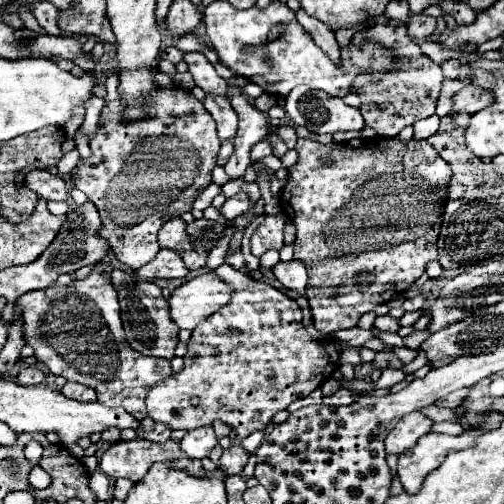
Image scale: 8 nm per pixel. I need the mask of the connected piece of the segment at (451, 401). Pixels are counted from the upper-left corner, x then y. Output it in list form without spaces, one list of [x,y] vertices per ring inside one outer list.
[[[469,388],[458,389],[447,395],[445,398],[437,400],[436,405],[454,410],[462,404],[465,397],[467,397],[467,393],[469,393],[469,390]]]

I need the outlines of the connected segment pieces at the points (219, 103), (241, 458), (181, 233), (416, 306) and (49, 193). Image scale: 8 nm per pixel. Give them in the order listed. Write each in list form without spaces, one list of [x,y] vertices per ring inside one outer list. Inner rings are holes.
[[[207,95],[203,105],[211,113],[211,117],[215,119],[217,135],[221,137],[221,141],[235,137],[235,131],[237,131],[237,113],[233,111],[233,107],[229,103],[229,97]]]
[[[231,443],[229,449],[223,451],[221,459],[219,459],[219,467],[225,469],[229,475],[235,475],[235,473],[241,473],[243,467],[247,465],[247,459],[249,459],[249,453],[241,447],[241,443]]]
[[[179,217],[167,221],[159,231],[159,247],[161,249],[171,249],[171,251],[177,251],[177,253],[193,251],[191,237],[187,235],[185,227],[187,227],[187,223]]]
[[[418,294],[413,298],[406,299],[402,305],[406,312],[418,311],[423,308],[424,301],[427,299],[427,295]]]
[[[31,171],[25,177],[25,187],[29,187],[33,193],[47,201],[67,201],[69,199],[69,187],[63,177],[51,175],[49,171]]]

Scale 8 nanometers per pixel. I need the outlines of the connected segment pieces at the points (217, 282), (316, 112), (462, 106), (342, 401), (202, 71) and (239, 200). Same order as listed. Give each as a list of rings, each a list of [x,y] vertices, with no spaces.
[[[205,271],[199,277],[177,287],[169,297],[169,317],[179,329],[195,329],[201,321],[229,303],[233,291],[215,271]]]
[[[307,85],[295,87],[285,97],[285,111],[293,127],[303,125],[311,133],[359,131],[365,125],[359,109],[345,105],[339,97],[329,97],[327,93]]]
[[[467,85],[455,95],[455,111],[467,111],[467,113],[477,113],[489,105],[493,105],[493,93],[487,89],[481,89],[479,85]]]
[[[341,387],[337,393],[323,397],[323,403],[327,403],[327,405],[349,405],[349,403],[353,403],[353,395],[349,389]]]
[[[185,53],[185,61],[189,65],[189,73],[193,75],[197,87],[205,93],[225,93],[227,95],[227,81],[217,75],[213,65],[201,53]]]
[[[237,193],[235,197],[227,199],[225,205],[221,207],[221,213],[227,217],[227,221],[233,221],[239,215],[245,215],[249,209],[253,207],[253,203],[249,201],[247,193]]]

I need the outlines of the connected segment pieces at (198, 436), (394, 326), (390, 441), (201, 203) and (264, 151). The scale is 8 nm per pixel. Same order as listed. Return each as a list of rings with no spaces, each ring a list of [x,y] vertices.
[[[201,427],[201,429],[193,429],[189,431],[183,441],[181,441],[181,449],[193,457],[193,459],[203,459],[209,455],[209,451],[217,445],[217,437],[215,437],[215,431],[213,427]]]
[[[391,315],[377,317],[377,319],[375,319],[375,327],[377,327],[377,329],[381,329],[381,331],[391,331],[391,333],[397,333],[397,331],[401,329],[399,321],[397,321],[395,317],[391,317]]]
[[[413,411],[413,413],[401,417],[401,421],[385,437],[387,453],[401,455],[403,451],[411,449],[419,437],[423,437],[431,431],[431,425],[433,425],[433,421],[429,417],[425,417],[421,411]]]
[[[211,183],[209,187],[205,187],[205,189],[199,193],[199,197],[197,197],[197,201],[193,203],[193,207],[195,207],[195,209],[199,209],[199,211],[207,209],[207,207],[211,205],[211,201],[213,201],[219,193],[221,193],[221,187],[219,187],[219,185],[215,185],[215,183]]]
[[[259,141],[259,143],[253,145],[253,149],[251,149],[251,163],[257,163],[259,159],[263,159],[263,157],[267,157],[267,155],[271,155],[269,143],[267,143],[267,141]]]

